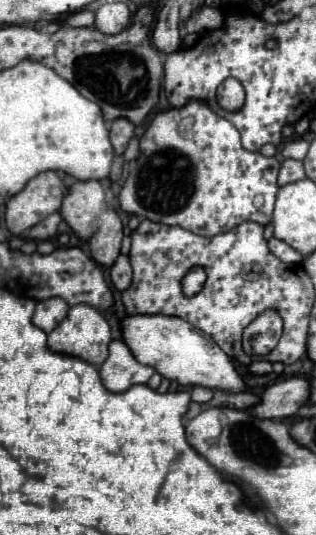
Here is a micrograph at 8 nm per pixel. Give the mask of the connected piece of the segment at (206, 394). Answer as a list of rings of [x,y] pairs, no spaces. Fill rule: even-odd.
[[[193,386],[193,388],[191,388],[191,398],[193,398],[195,402],[199,402],[199,404],[209,402],[209,400],[213,398],[213,390],[211,390],[211,388],[203,388],[203,386]]]

